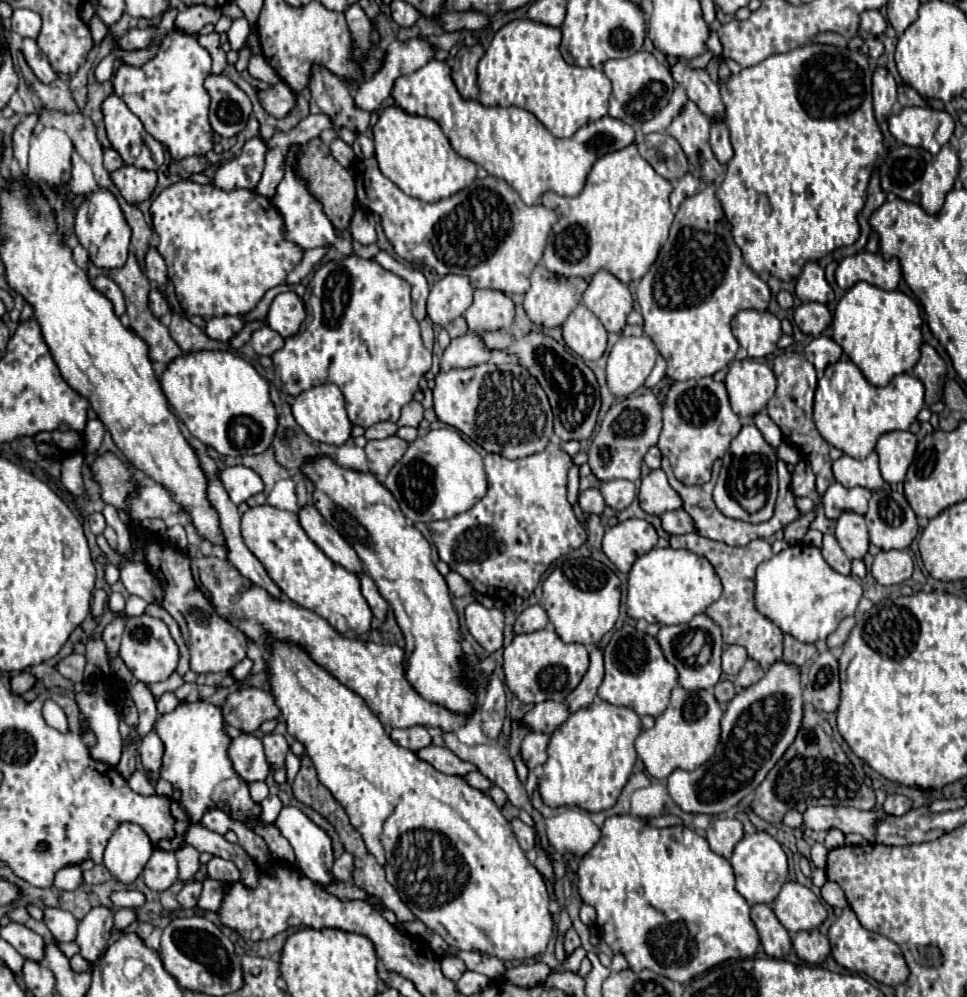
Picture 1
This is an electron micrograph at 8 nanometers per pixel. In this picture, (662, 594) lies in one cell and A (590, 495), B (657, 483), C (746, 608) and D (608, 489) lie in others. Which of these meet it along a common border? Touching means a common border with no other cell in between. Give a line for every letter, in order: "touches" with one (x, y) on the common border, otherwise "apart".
A: apart
B: apart
C: touches (712, 568)
D: apart

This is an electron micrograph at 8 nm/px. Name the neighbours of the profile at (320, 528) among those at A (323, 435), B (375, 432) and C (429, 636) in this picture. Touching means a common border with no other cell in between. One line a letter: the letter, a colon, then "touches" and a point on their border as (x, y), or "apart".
A: apart
B: apart
C: touches (340, 535)

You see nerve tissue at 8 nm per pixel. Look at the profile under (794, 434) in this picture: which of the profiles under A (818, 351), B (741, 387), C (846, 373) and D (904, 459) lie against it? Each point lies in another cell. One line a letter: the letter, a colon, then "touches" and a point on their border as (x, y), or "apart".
A: touches (809, 362)
B: touches (775, 385)
C: touches (812, 415)
D: apart

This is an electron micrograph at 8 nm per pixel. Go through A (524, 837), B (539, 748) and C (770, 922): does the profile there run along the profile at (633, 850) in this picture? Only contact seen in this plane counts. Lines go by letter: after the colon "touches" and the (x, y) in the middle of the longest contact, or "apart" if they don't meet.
A: apart
B: apart
C: touches (755, 926)

